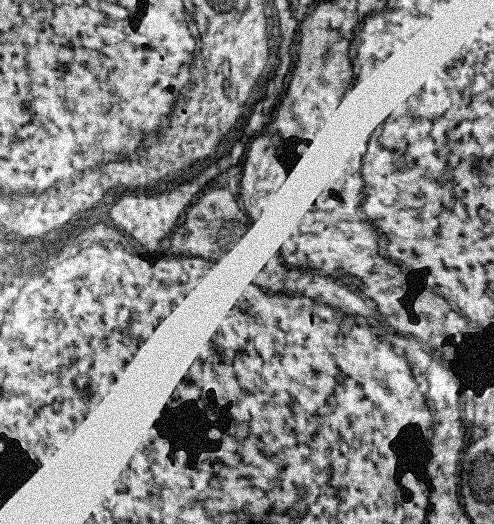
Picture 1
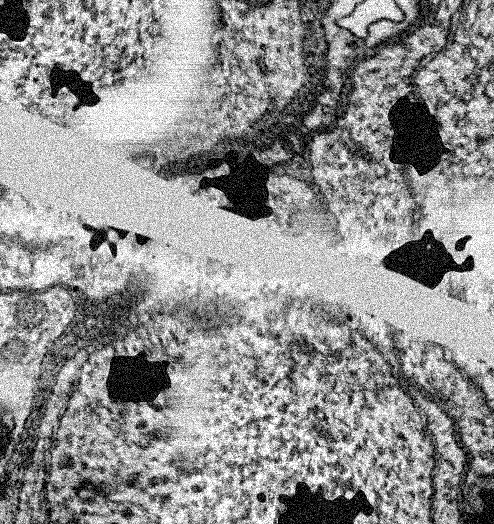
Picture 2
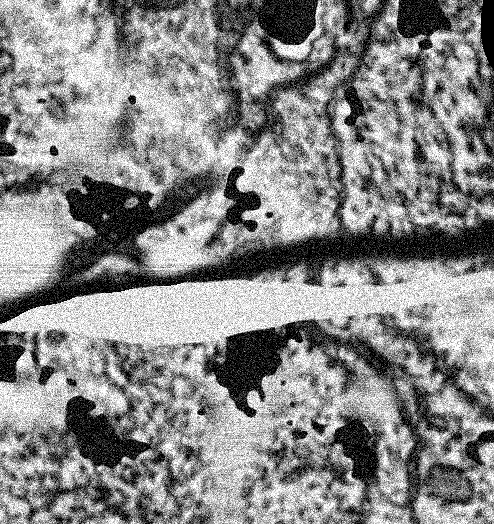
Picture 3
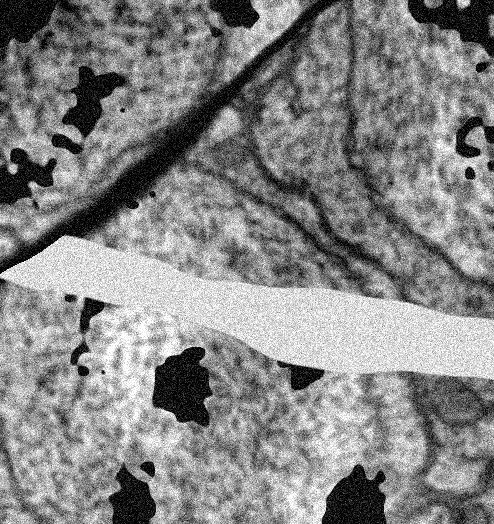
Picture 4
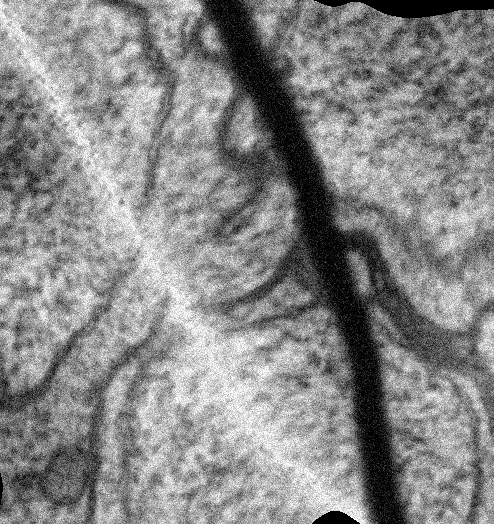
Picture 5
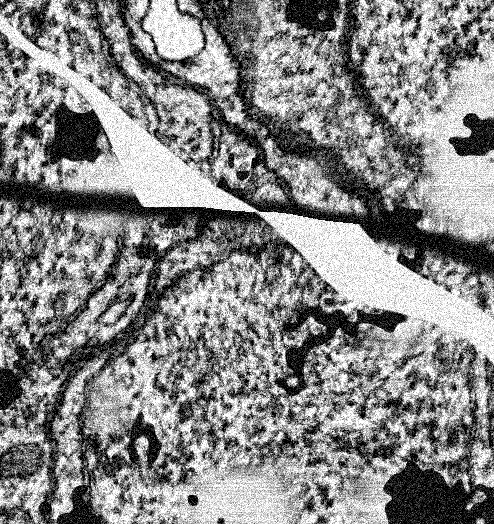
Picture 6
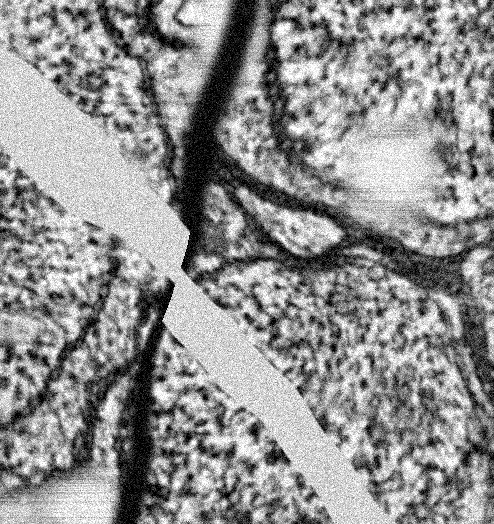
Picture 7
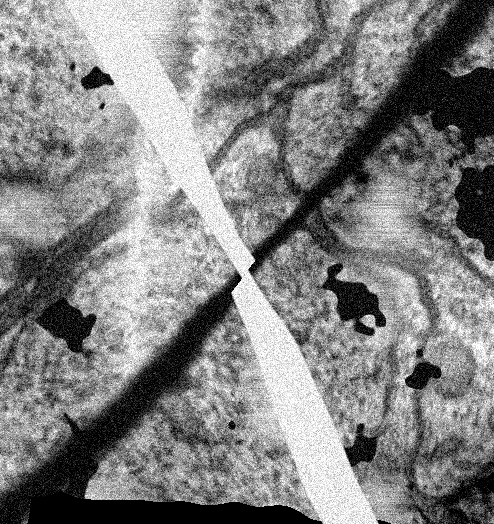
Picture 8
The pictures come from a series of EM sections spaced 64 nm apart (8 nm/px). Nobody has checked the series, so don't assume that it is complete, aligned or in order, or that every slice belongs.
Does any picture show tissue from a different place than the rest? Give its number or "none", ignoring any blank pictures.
none

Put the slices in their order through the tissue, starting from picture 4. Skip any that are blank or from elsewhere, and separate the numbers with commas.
4, 5, 7, 1, 2, 8, 6, 3

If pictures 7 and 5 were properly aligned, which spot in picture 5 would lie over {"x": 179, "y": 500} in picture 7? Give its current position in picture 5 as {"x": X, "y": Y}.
{"x": 240, "y": 469}

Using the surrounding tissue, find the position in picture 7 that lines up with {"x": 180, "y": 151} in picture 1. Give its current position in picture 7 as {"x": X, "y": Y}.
{"x": 258, "y": 150}

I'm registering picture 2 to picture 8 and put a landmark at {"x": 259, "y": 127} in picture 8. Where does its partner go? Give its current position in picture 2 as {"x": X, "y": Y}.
{"x": 286, "y": 175}

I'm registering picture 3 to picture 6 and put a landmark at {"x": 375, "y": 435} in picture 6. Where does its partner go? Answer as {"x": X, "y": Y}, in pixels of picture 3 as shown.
{"x": 65, "y": 478}

